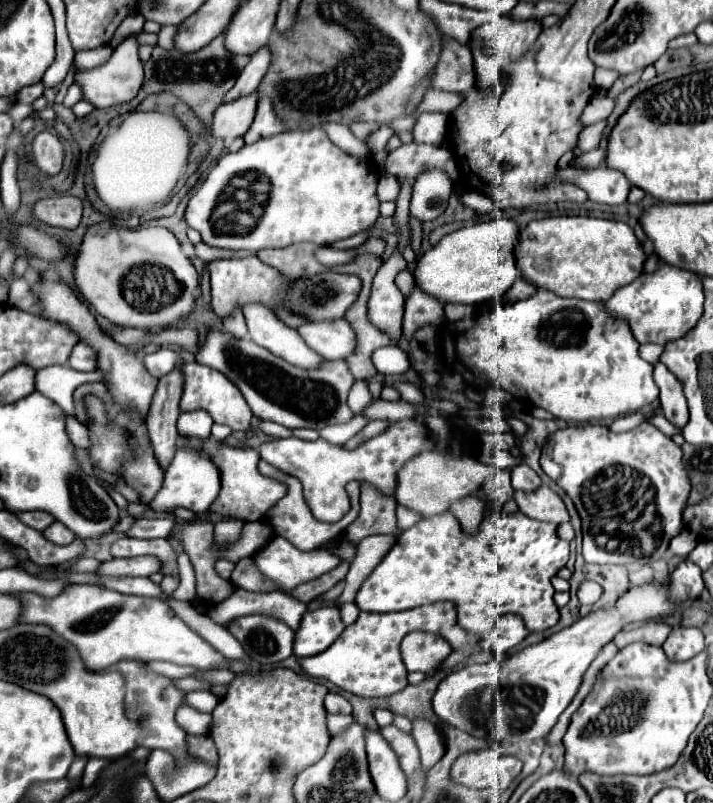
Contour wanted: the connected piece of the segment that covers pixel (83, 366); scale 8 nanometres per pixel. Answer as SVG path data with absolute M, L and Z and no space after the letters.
M79 341L79 345L75 345L71 357L69 357L69 365L77 371L95 371L97 369L97 353L95 349L85 343Z

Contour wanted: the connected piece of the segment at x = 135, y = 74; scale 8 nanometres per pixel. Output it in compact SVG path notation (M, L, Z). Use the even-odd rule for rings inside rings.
M139 33L129 35L123 43L119 43L115 47L111 59L105 65L95 67L91 71L75 73L75 83L83 85L85 101L93 103L97 109L105 109L105 107L111 107L115 103L131 101L137 95L137 91L141 89L141 83L143 83L143 63L139 61L139 55L137 55L137 49L139 49L137 37L139 37Z

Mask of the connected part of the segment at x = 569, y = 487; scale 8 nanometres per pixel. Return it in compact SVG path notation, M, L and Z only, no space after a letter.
M641 423L625 433L613 433L603 425L583 425L559 429L547 439L541 453L541 469L565 489L579 511L583 527L583 559L597 565L613 563L631 567L635 563L647 565L653 559L661 559L669 541L685 529L681 511L685 509L691 481L681 459L681 447L651 423Z

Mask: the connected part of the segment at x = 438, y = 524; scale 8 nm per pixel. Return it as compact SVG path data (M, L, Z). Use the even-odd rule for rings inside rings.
M503 511L485 515L479 533L475 535L465 535L459 527L459 521L451 513L423 519L397 537L393 549L385 555L385 559L377 565L377 569L363 581L361 589L357 591L355 605L359 607L359 611L367 613L395 613L437 601L451 601L455 603L457 609L457 623L463 629L479 637L489 631L485 637L479 639L479 651L505 655L509 649L513 649L527 637L527 629L543 631L559 621L559 609L553 601L555 589L551 585L551 579L557 575L559 569L567 565L569 543L561 541L555 529L557 529L555 525L543 521L531 521L523 513L507 515Z

